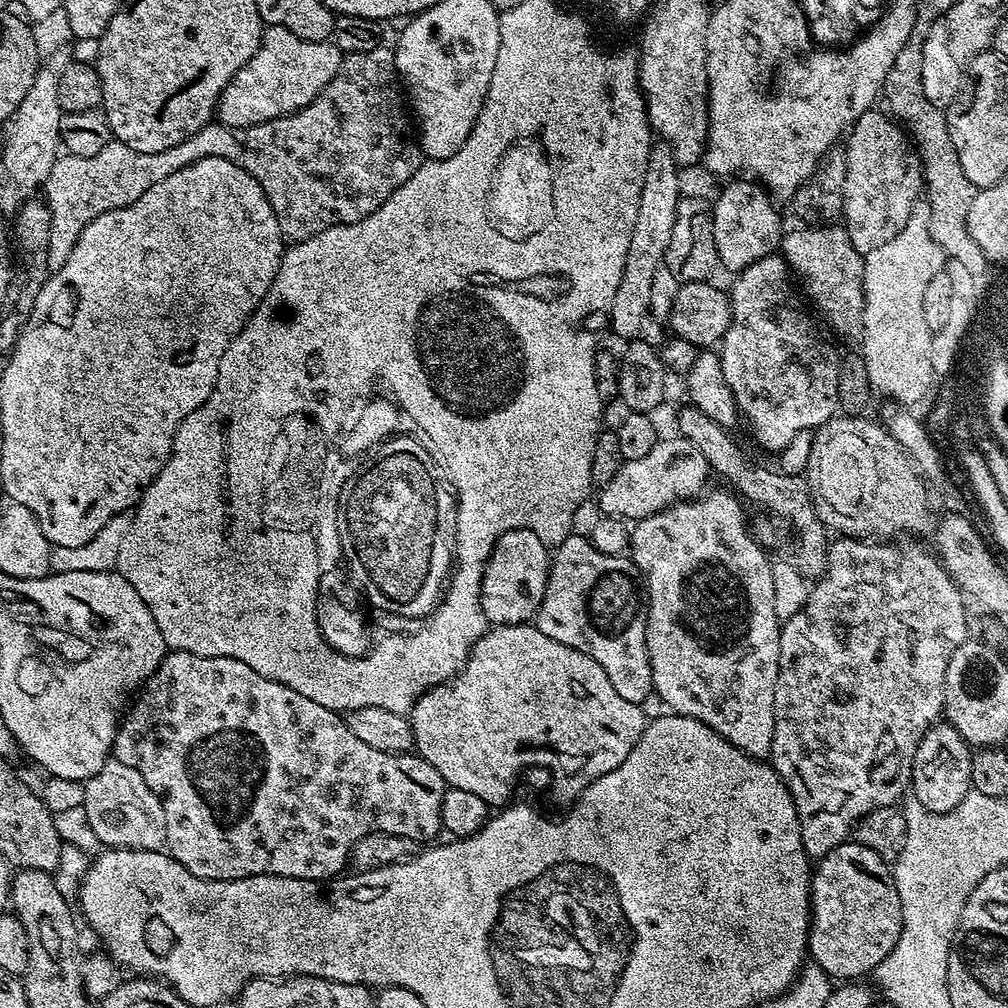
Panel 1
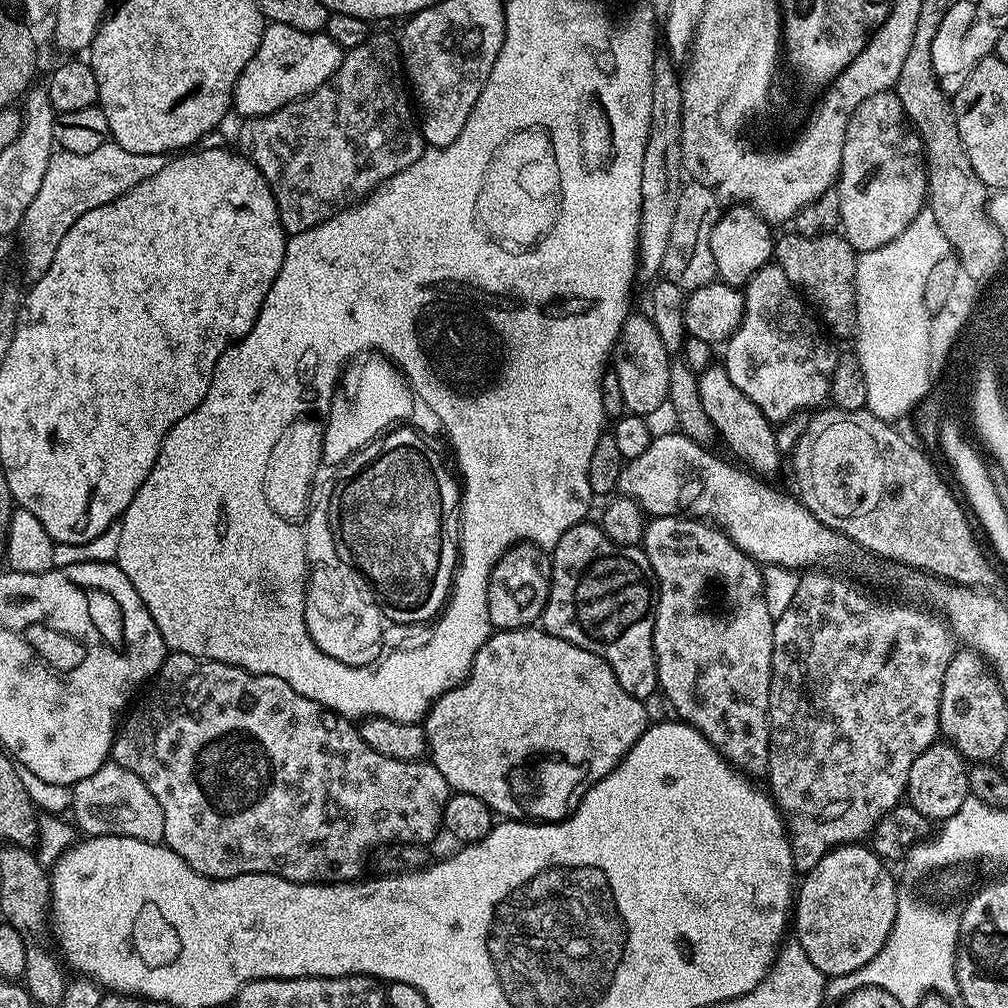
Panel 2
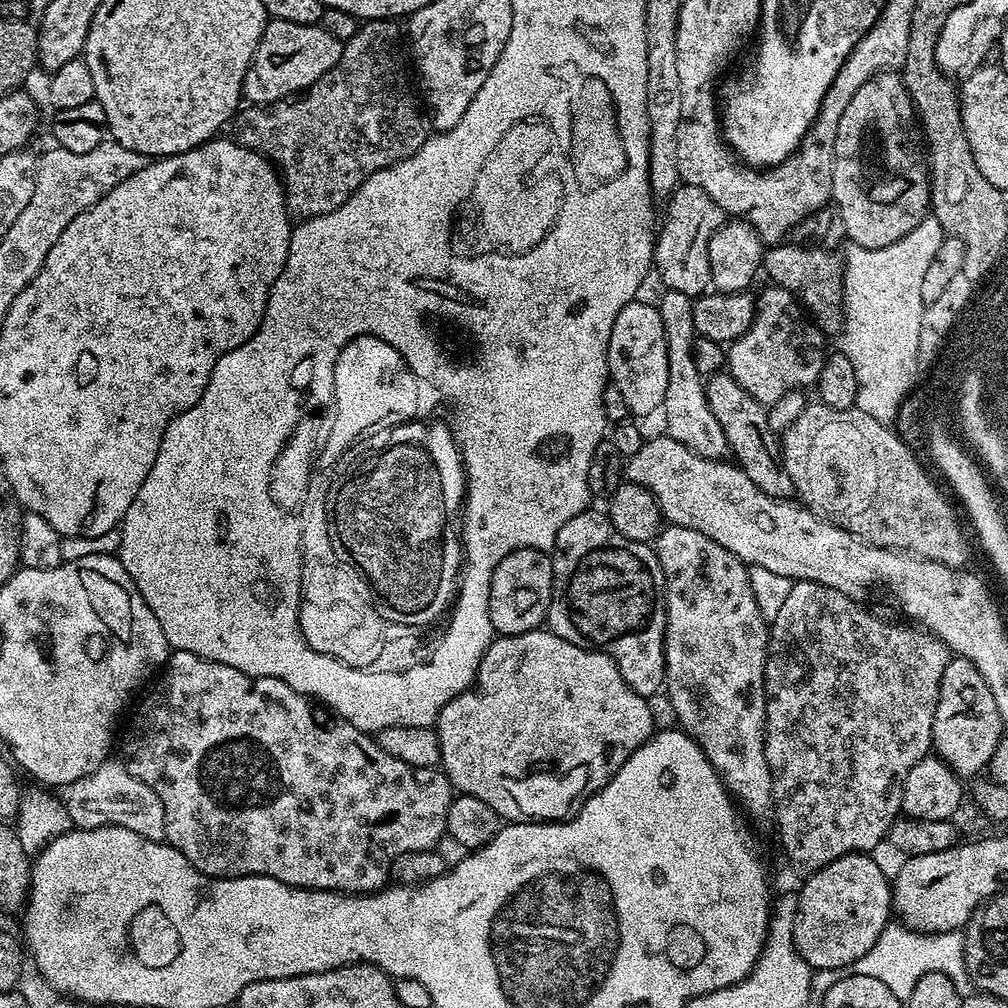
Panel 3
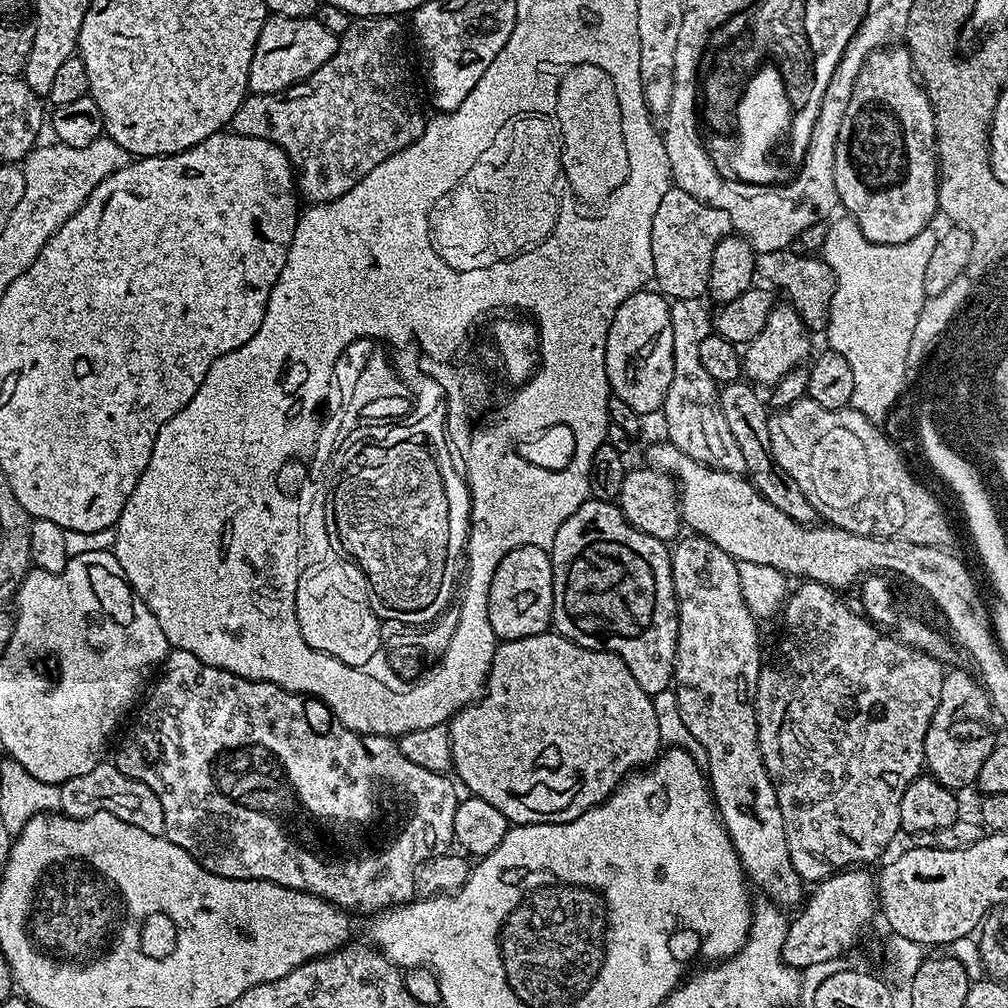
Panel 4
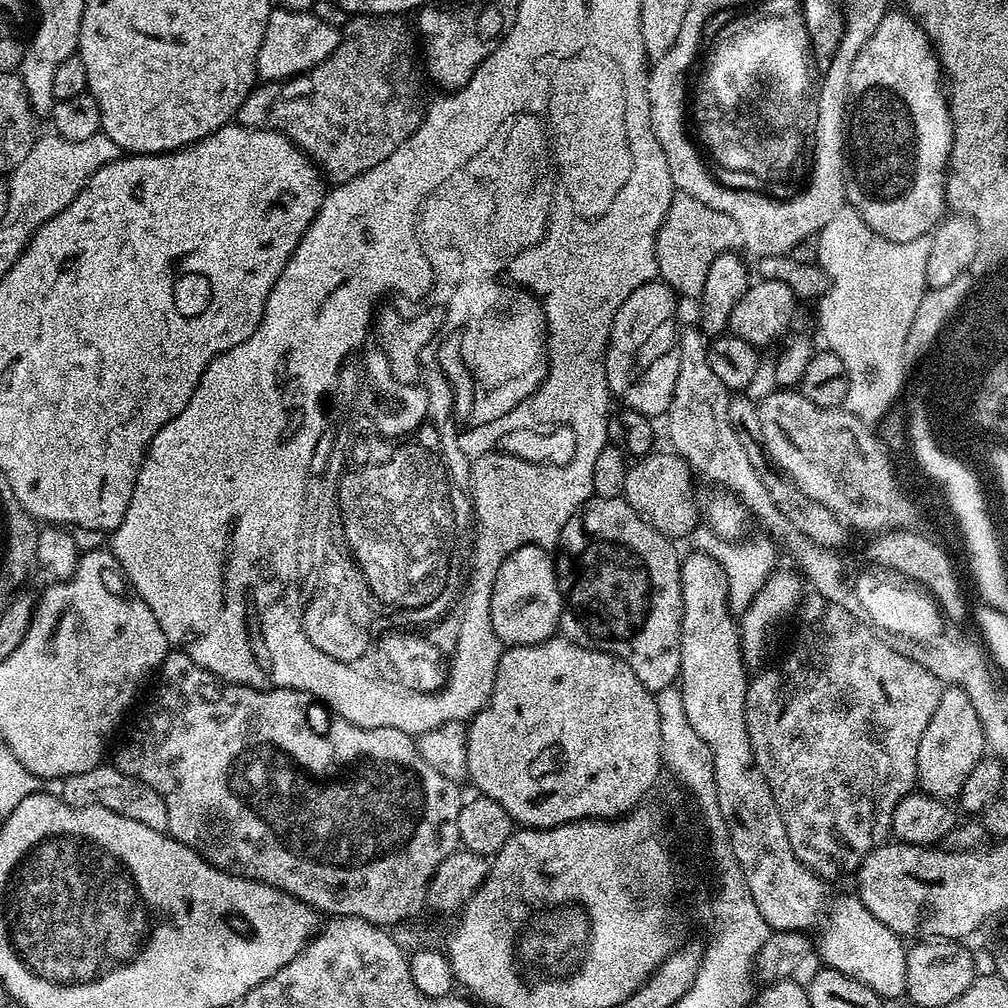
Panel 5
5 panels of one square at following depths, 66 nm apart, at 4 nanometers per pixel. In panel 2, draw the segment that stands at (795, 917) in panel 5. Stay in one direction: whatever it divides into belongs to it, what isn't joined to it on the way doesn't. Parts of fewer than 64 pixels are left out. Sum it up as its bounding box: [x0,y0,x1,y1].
[642,516,774,778]

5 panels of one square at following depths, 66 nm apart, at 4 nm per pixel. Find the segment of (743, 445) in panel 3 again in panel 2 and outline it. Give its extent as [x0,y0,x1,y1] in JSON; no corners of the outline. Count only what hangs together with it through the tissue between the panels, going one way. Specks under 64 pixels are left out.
[698,362,782,478]

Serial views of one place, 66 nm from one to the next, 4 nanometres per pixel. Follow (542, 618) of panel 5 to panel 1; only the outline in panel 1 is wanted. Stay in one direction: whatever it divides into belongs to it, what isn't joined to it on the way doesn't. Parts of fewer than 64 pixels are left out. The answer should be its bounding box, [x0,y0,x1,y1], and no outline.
[480,530,549,625]

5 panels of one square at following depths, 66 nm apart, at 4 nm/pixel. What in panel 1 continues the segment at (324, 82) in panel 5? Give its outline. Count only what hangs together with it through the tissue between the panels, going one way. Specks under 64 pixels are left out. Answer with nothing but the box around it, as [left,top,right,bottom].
[240,46,422,241]

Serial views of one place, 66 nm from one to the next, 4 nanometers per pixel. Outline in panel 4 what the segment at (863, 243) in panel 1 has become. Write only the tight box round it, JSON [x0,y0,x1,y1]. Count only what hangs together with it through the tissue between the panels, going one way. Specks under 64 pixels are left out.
[834,46,940,244]

